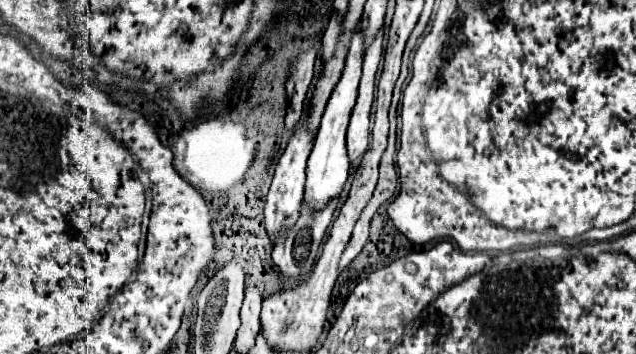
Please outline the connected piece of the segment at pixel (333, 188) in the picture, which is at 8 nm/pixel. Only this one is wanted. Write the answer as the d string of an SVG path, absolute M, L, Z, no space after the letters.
M357 27L353 33L353 39L351 39L349 53L347 53L347 67L343 69L343 79L339 79L335 93L327 101L327 109L323 113L321 127L319 127L317 137L315 137L315 145L313 145L313 151L309 155L309 161L307 161L307 181L305 181L303 203L313 211L323 211L331 201L335 201L341 195L343 185L347 181L349 161L347 161L347 149L345 149L345 131L349 125L351 109L355 105L357 87L359 87L359 79L361 79L361 63L363 63L361 51L363 51L363 33Z

